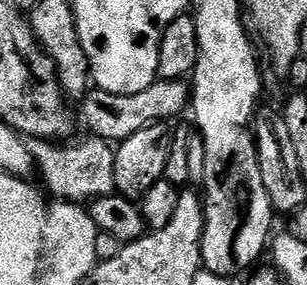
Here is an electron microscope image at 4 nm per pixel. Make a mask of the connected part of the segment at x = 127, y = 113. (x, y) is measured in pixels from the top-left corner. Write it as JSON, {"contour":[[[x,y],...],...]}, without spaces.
{"contour":[[[158,79],[147,89],[129,94],[109,93],[98,88],[90,89],[81,100],[79,114],[83,123],[92,131],[94,137],[118,144],[141,128],[155,125],[158,122],[170,121],[181,113],[191,100],[189,86],[186,81]]]}

